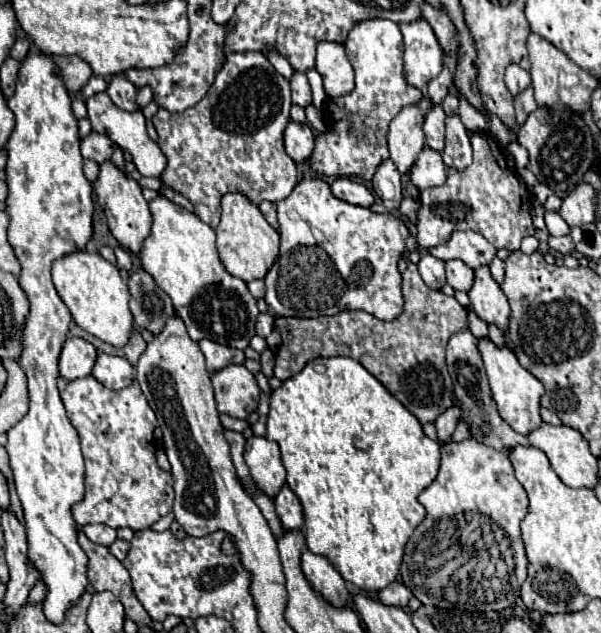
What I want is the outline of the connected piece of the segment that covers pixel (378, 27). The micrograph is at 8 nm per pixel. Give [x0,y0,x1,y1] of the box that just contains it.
[309,19,425,181]

